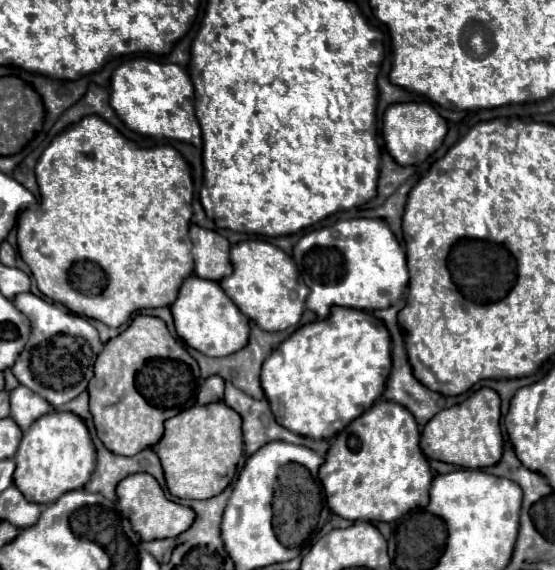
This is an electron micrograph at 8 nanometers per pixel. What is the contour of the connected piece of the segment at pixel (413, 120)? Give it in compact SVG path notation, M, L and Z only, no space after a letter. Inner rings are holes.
M394 103L386 109L382 119L382 139L390 157L406 167L426 161L444 141L448 123L436 113L430 103Z

